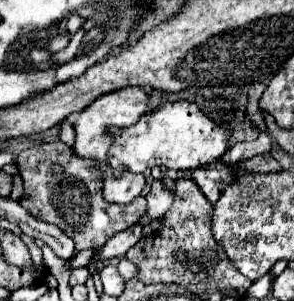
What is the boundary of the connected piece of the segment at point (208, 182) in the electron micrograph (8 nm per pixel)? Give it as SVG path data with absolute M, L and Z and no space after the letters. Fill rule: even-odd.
M218 161L216 165L210 165L210 167L200 167L196 171L184 171L184 175L198 183L198 187L202 189L202 193L206 195L206 199L210 203L218 201L222 187L234 183L234 175L222 161Z

